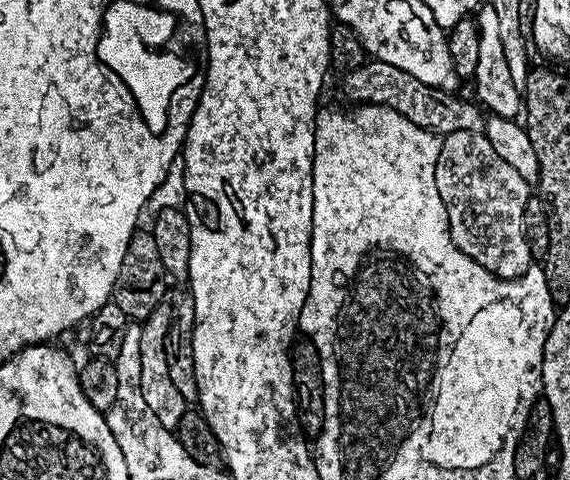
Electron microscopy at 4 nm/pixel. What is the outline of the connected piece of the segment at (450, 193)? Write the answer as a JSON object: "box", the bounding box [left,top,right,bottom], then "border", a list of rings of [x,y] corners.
{"box":[435,131,533,279],"border":[[[453,131],[446,134],[439,142],[435,178],[437,191],[449,215],[449,231],[455,246],[465,251],[465,255],[482,267],[484,273],[505,279],[521,276],[533,263],[531,248],[523,230],[523,212],[529,186],[517,171],[513,171],[513,167],[509,167],[509,163],[505,163],[505,159],[501,159],[501,155],[497,155],[497,151],[493,151],[493,143],[489,143],[486,132]]]}

